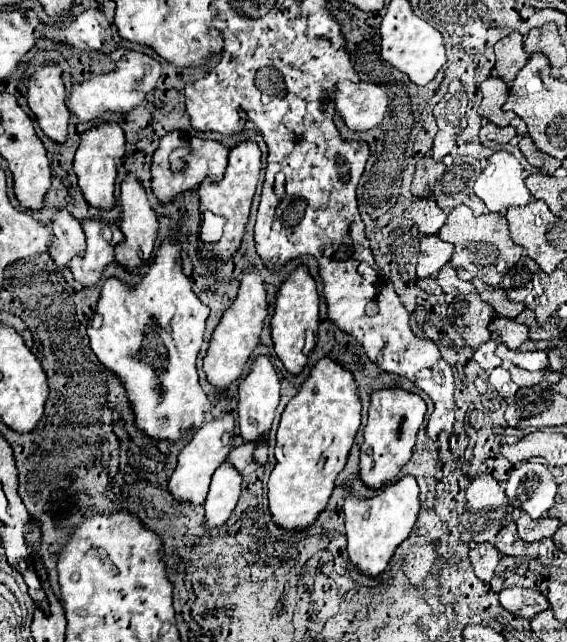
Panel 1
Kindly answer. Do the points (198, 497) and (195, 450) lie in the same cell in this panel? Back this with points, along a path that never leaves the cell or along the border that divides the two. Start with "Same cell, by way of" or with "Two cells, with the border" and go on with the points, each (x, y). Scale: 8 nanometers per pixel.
Same cell, by way of (193, 474)

